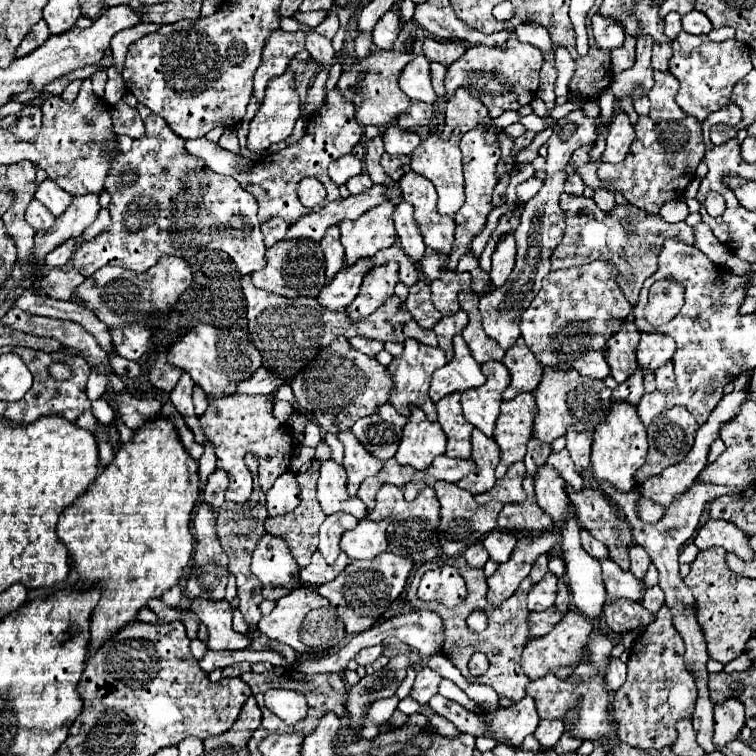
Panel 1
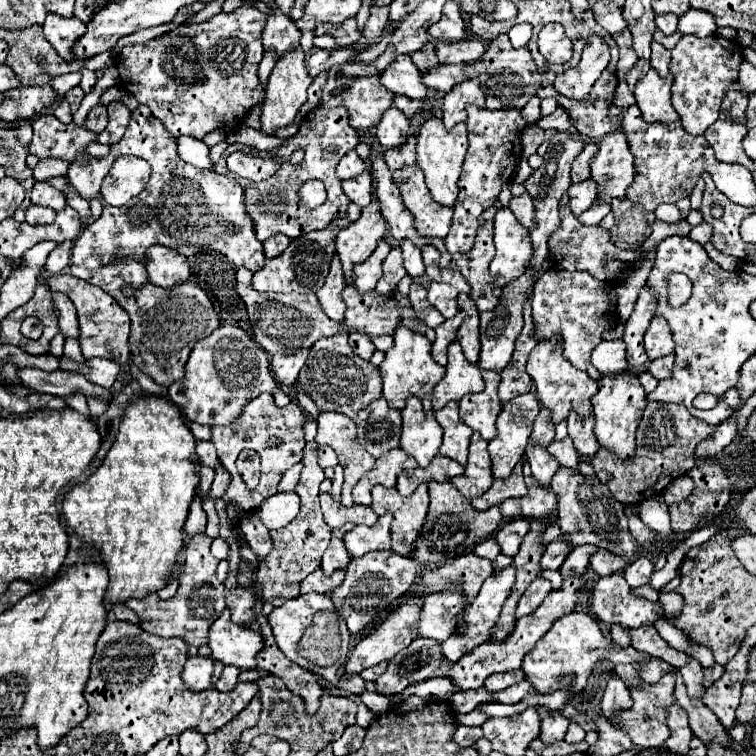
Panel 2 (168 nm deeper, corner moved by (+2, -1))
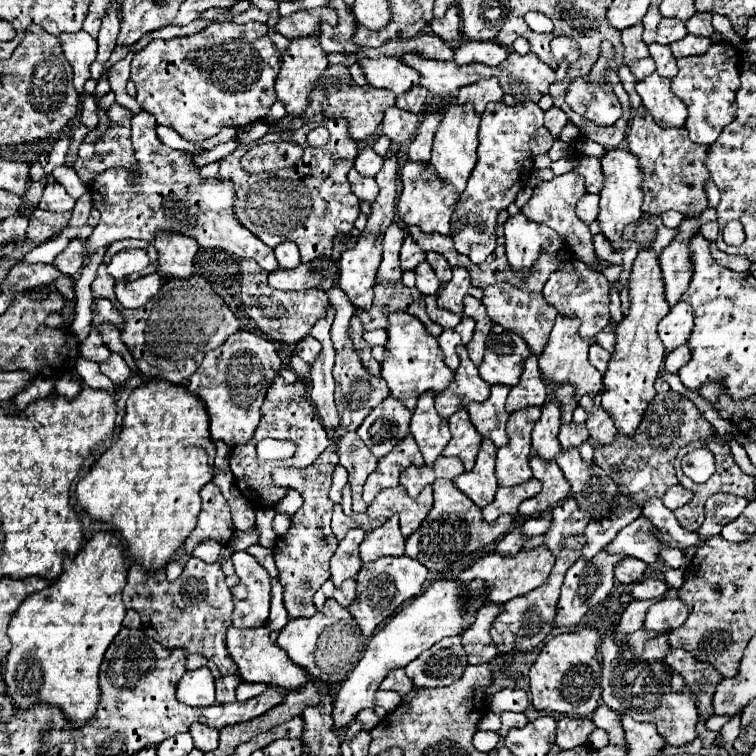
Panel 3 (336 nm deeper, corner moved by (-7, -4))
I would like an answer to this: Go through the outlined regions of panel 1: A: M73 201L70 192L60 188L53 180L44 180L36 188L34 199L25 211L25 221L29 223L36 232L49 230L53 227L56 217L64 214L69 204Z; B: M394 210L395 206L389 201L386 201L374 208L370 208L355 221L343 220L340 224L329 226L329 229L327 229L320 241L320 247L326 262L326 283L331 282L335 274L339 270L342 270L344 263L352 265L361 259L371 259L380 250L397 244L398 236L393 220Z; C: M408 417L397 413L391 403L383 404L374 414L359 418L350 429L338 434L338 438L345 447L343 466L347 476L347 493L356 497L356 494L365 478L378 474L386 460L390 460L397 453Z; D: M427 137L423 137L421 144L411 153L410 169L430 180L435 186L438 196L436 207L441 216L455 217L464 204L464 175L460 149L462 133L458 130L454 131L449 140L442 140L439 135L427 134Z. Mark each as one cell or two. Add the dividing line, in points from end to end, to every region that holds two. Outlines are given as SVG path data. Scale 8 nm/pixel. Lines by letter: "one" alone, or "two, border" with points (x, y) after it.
A: two, border (34, 199), (40, 201), (55, 217)
B: two, border (338, 224), (339, 241), (343, 248), (344, 262)
C: two, border (350, 429), (351, 433), (370, 453), (384, 462)
D: one

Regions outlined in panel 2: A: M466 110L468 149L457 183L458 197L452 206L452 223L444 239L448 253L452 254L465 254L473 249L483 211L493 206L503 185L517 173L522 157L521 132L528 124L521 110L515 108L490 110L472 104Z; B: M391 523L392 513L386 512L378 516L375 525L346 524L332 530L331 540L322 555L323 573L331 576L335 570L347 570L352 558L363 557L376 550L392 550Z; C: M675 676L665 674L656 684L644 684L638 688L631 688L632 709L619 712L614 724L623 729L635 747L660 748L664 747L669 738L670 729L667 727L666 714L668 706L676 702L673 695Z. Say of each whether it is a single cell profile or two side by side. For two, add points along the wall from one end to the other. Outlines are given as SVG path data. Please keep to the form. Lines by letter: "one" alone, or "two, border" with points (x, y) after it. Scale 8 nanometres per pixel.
A: one
B: two, border (354, 527), (343, 537), (346, 550), (352, 557)
C: one

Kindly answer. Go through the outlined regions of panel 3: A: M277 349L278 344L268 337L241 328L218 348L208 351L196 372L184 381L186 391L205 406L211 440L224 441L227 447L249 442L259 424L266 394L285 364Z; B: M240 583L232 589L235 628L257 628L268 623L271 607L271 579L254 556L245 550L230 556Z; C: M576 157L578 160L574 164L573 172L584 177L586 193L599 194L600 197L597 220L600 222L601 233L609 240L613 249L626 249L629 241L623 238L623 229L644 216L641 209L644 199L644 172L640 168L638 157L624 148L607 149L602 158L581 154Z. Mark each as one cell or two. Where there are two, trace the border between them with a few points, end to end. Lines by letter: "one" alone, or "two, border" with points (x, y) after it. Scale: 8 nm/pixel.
A: one
B: one
C: two, border (601, 158), (600, 167), (603, 179), (599, 193)

